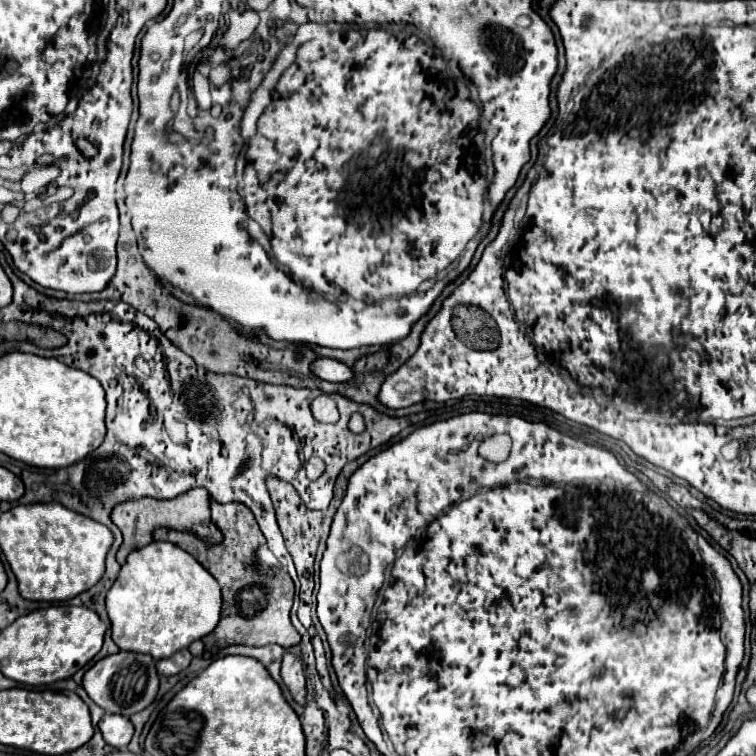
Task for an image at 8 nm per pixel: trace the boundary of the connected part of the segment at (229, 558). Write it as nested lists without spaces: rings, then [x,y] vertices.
[[[211,497],[211,515],[217,527],[223,533],[223,541],[219,545],[207,545],[193,535],[173,531],[167,527],[159,527],[153,533],[155,541],[169,541],[177,547],[191,553],[221,585],[223,593],[223,609],[221,621],[215,631],[205,635],[201,641],[205,643],[205,651],[217,653],[221,647],[243,643],[253,647],[263,647],[267,643],[277,643],[281,647],[291,647],[301,641],[299,631],[291,625],[289,611],[293,605],[293,581],[285,569],[271,569],[255,563],[257,549],[265,545],[265,537],[251,513],[243,503],[217,503]]]

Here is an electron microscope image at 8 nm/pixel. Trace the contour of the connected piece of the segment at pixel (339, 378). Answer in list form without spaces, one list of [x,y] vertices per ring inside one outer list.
[[[317,357],[311,363],[311,375],[319,377],[323,381],[331,381],[331,383],[343,383],[343,381],[349,381],[353,377],[353,369],[349,369],[347,365],[335,361],[335,359]]]

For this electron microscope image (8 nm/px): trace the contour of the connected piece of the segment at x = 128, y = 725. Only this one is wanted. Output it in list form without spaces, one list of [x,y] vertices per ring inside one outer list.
[[[105,713],[103,719],[99,721],[99,731],[101,731],[105,743],[109,743],[115,749],[123,749],[131,741],[133,723],[127,717]]]

